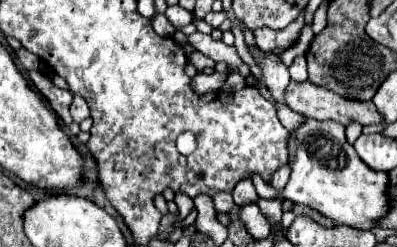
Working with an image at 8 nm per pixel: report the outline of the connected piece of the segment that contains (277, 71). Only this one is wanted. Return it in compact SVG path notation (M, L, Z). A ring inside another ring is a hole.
M248 45L248 51L250 51L252 59L256 61L256 65L260 67L261 81L270 89L272 97L286 105L282 93L285 93L290 82L290 73L288 73L288 67L280 61L280 55L274 55L270 51L262 51L256 45Z

